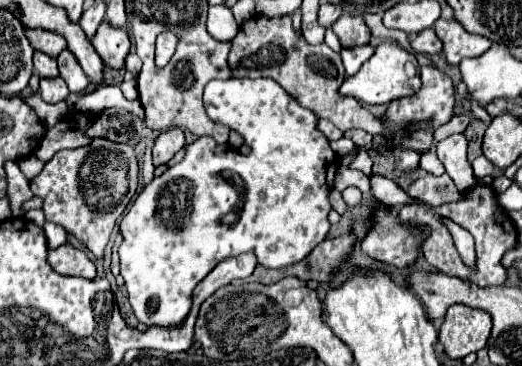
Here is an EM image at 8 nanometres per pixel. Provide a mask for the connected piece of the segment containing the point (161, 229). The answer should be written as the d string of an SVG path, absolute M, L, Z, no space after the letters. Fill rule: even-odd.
M215 79L207 83L203 101L207 115L239 131L253 151L243 155L231 145L227 147L215 143L211 137L199 137L195 143L187 145L187 155L181 163L169 167L161 177L155 177L143 187L129 213L121 219L121 275L133 313L147 327L171 329L183 325L191 311L195 285L205 279L219 261L255 251L259 265L271 269L287 267L307 257L307 253L325 239L331 227L327 219L331 211L329 193L335 187L339 161L325 135L313 123L317 117L309 109L299 107L273 79Z

